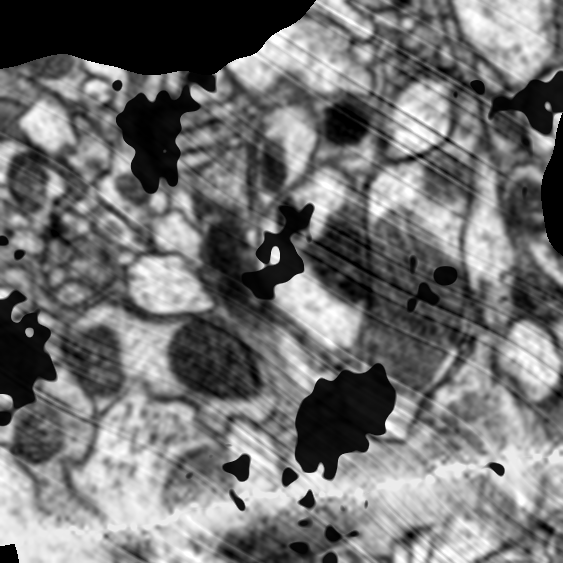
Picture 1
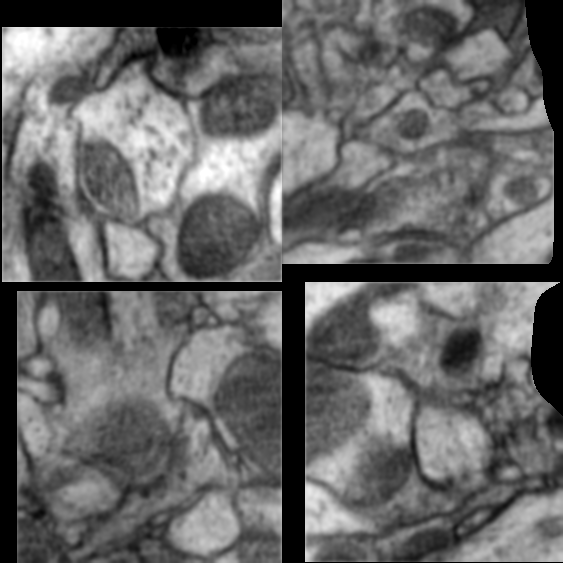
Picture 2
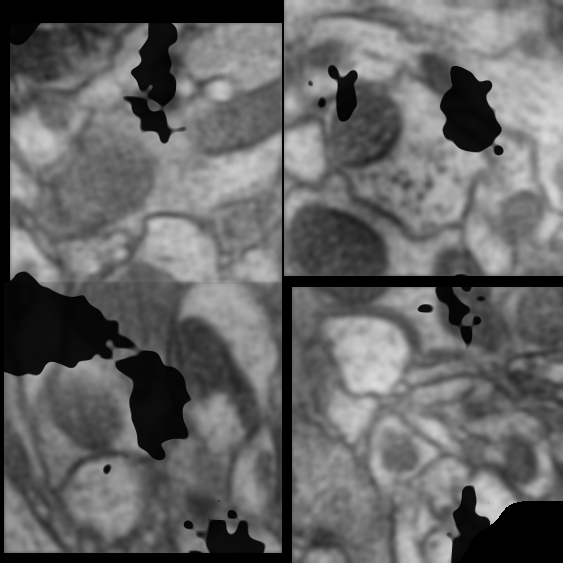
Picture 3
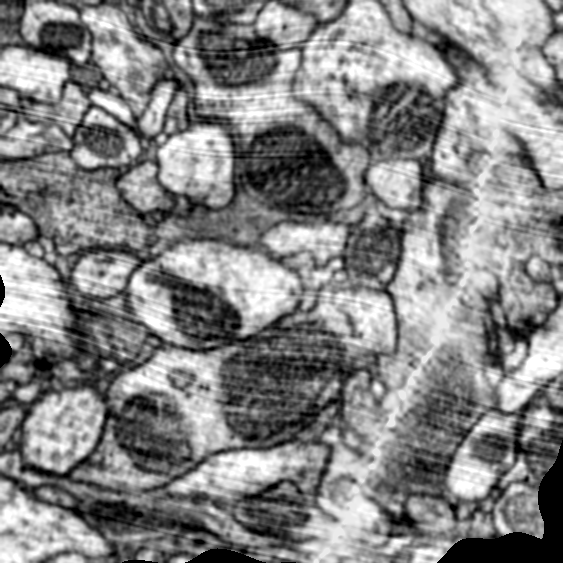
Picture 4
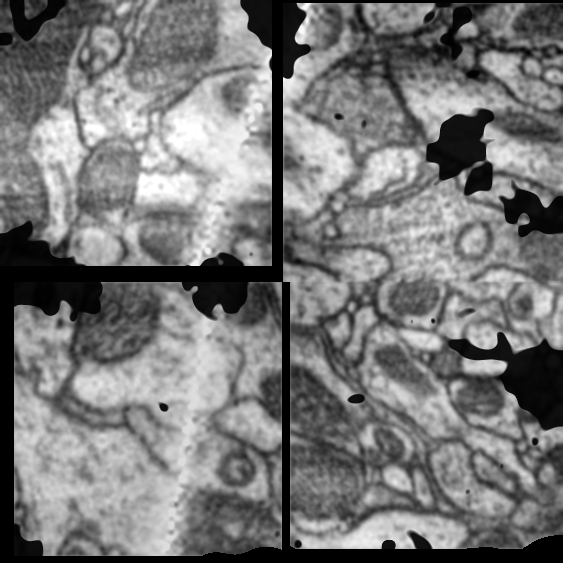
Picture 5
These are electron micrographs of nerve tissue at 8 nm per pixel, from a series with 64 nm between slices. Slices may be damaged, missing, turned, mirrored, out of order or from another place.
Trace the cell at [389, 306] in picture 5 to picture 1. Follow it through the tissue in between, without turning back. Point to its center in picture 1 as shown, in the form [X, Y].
[136, 187]

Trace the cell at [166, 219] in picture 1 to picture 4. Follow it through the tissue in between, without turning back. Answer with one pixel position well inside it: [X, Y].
[139, 187]

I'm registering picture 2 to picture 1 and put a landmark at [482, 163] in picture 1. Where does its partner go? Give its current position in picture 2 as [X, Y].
[389, 519]

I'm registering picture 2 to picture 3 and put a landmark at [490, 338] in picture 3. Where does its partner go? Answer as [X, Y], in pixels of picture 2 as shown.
[281, 71]

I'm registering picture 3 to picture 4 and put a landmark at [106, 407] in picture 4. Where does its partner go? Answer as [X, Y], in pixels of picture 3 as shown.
[115, 460]

